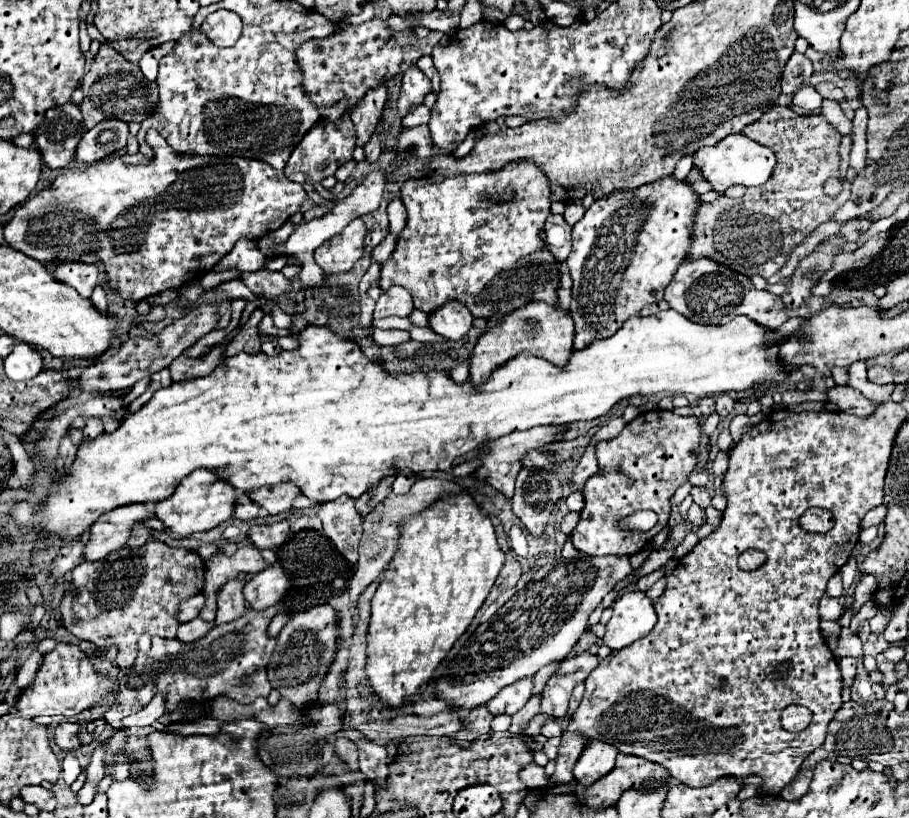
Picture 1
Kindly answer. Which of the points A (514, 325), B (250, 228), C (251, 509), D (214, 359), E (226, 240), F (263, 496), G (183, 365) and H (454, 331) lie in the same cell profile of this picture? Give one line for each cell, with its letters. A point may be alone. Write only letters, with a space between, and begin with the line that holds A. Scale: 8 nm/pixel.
A
B E
C
D G
F
H

